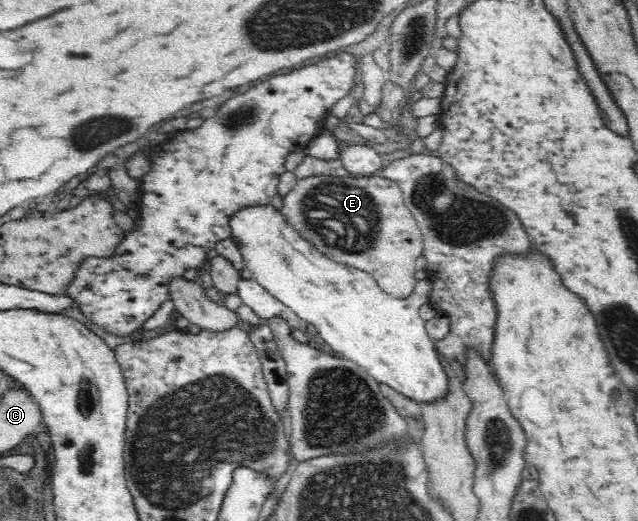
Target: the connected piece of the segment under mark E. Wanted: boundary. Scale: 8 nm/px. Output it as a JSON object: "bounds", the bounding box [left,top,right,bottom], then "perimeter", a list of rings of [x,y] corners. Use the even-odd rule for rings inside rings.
{"bounds":[277,174,425,299],"perimeter":[[[377,174],[360,179],[307,177],[300,179],[296,188],[279,198],[277,204],[295,231],[333,261],[368,273],[383,291],[397,298],[409,299],[417,294],[420,283],[417,273],[421,271],[417,265],[425,255],[425,243],[413,212],[403,200],[403,190],[395,182]],[[333,241],[338,241],[335,249],[331,247],[335,245]]]}

